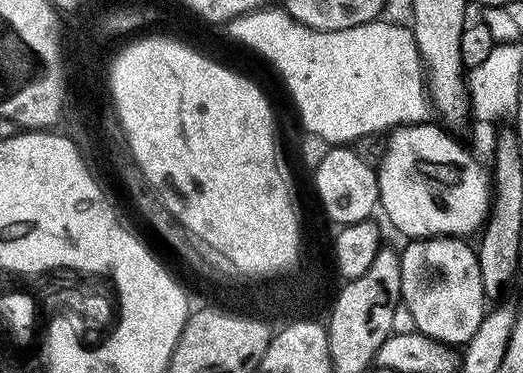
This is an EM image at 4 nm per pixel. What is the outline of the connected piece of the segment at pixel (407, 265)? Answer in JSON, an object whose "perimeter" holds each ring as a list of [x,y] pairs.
{"perimeter":[[[420,238],[407,241],[405,245],[406,247],[401,247],[400,250],[401,305],[408,312],[412,312],[413,329],[444,343],[445,346],[461,347],[474,335],[476,328],[480,328],[482,315],[488,309],[475,247],[460,238]]]}

